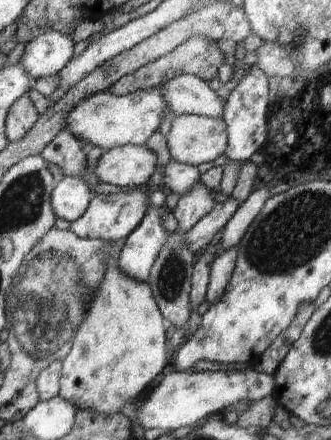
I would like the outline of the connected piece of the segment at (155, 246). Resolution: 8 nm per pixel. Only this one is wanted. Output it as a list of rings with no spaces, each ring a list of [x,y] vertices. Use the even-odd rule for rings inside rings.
[[[151,205],[141,223],[122,241],[117,265],[127,277],[139,283],[149,279],[155,258],[169,239],[162,218],[171,212],[166,206]]]

